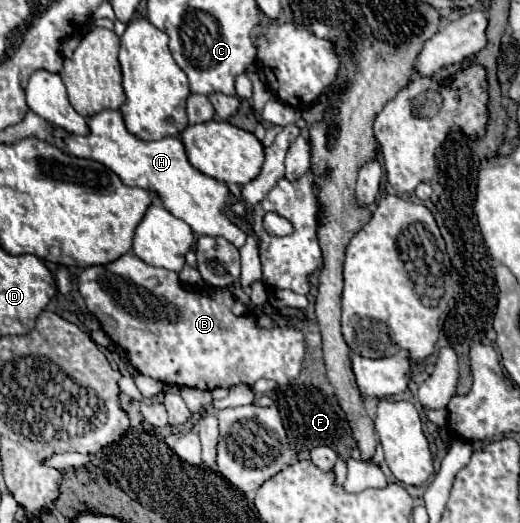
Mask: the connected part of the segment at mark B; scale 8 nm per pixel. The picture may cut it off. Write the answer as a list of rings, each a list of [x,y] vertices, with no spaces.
[[[127,253],[107,265],[87,267],[79,275],[79,293],[85,299],[87,309],[99,319],[103,331],[127,351],[133,367],[161,383],[207,391],[213,391],[215,387],[233,387],[239,383],[253,387],[257,379],[271,379],[277,385],[287,385],[297,379],[301,371],[305,343],[303,333],[295,325],[279,325],[271,331],[259,329],[253,315],[237,317],[231,313],[231,305],[235,301],[231,293],[221,293],[219,289],[213,295],[187,291],[181,287],[177,273],[151,267],[133,253]]]

